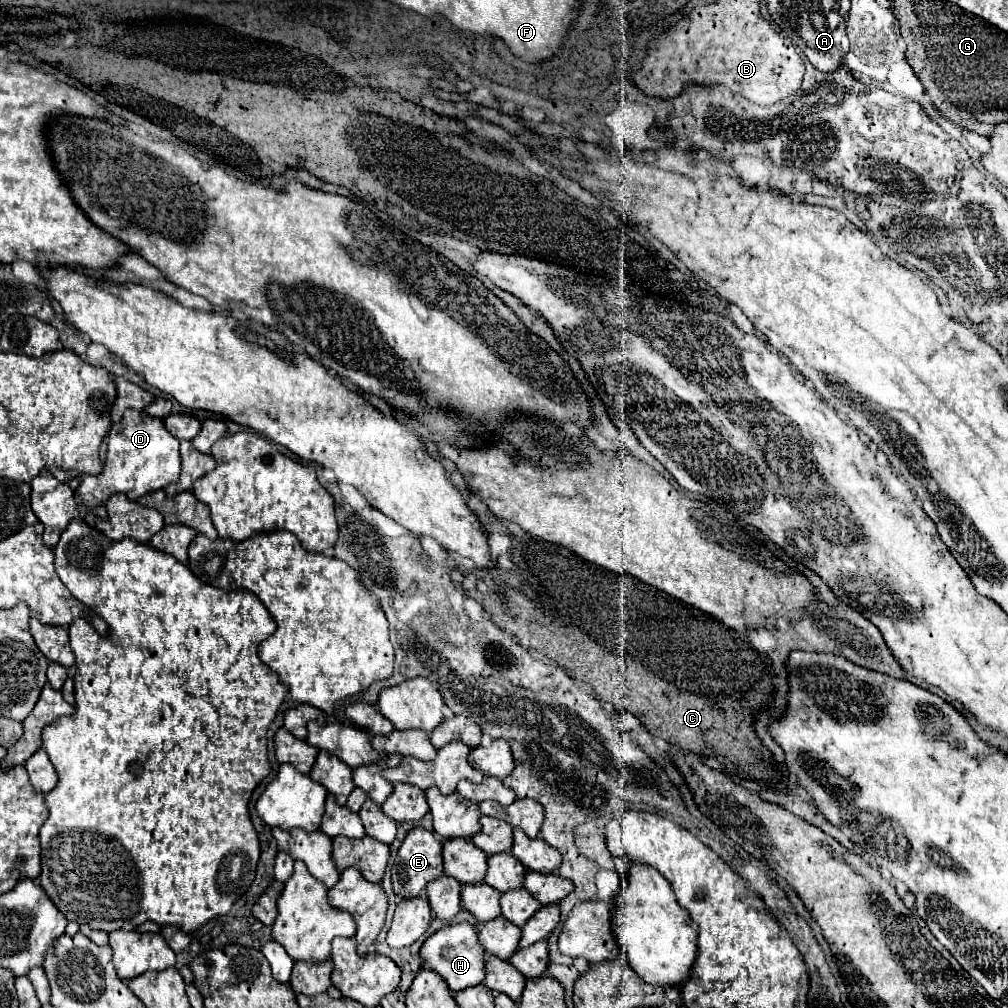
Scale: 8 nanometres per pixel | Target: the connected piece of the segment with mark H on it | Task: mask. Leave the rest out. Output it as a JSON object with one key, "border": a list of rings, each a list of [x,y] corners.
{"border":[[[458,923],[458,925],[448,925],[430,935],[422,949],[422,967],[438,973],[450,987],[450,991],[462,991],[474,985],[480,985],[484,981],[484,949],[478,943],[478,931],[470,923]]]}

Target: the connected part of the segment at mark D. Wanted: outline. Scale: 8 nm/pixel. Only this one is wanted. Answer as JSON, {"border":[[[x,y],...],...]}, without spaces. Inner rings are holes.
{"border":[[[130,409],[118,423],[113,423],[108,433],[108,451],[104,469],[96,477],[86,477],[74,491],[74,499],[80,505],[102,505],[114,493],[124,493],[130,501],[140,499],[146,493],[164,489],[176,483],[181,473],[181,455],[178,453],[178,439],[174,439],[162,419]]]}

